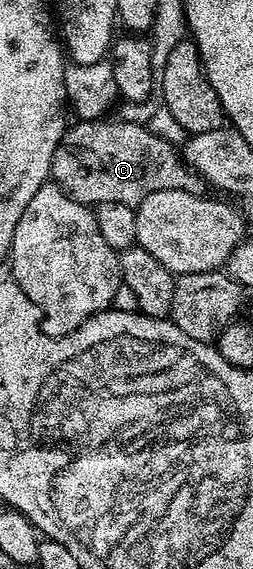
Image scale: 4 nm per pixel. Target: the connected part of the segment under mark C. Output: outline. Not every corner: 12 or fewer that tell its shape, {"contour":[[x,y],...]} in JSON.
{"contour":[[68,125],[51,178],[73,200],[138,206],[205,183],[146,125]]}

